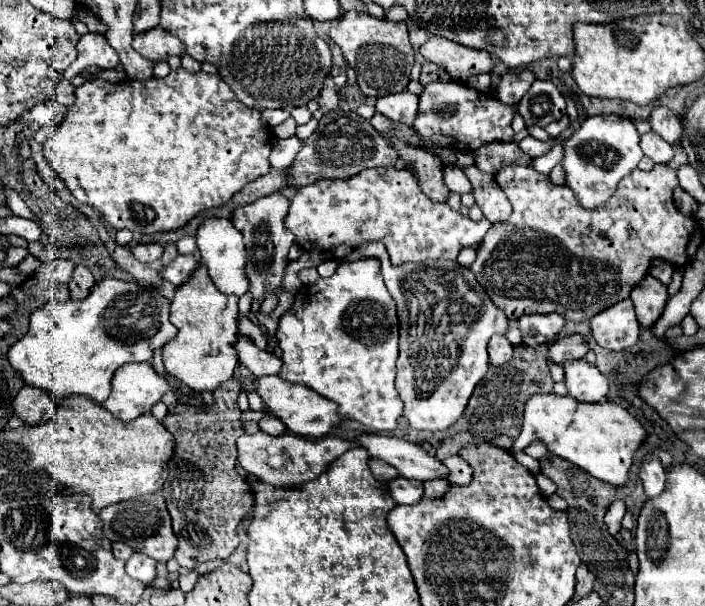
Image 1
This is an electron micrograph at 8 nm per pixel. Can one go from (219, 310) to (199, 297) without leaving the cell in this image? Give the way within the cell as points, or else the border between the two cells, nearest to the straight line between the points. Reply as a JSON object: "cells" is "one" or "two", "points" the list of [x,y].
{"cells":"one","points":[[212,298]]}

